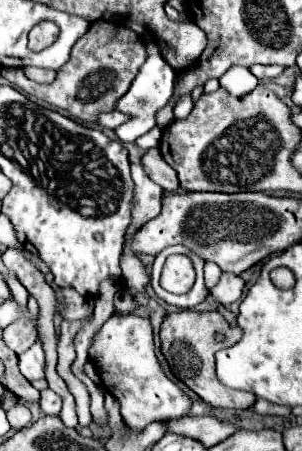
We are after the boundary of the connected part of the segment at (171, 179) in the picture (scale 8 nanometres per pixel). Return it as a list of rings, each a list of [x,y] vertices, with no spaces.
[[[158,147],[148,149],[148,153],[142,157],[142,165],[144,165],[146,175],[148,175],[154,183],[158,183],[162,189],[166,189],[166,191],[176,191],[176,189],[180,189],[178,177],[174,175],[174,169],[166,165],[166,161],[162,159]]]

